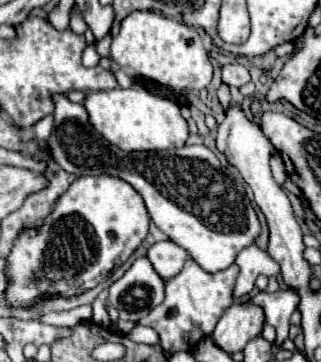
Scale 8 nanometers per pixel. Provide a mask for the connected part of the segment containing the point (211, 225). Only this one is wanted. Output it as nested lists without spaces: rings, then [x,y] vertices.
[[[61,93],[53,95],[53,103],[55,103],[53,111],[55,127],[51,131],[51,137],[47,139],[47,153],[53,157],[53,161],[57,161],[67,173],[73,173],[77,177],[111,175],[127,181],[143,197],[151,221],[165,235],[169,235],[171,241],[183,247],[199,263],[199,267],[203,267],[209,273],[223,271],[235,261],[235,255],[243,247],[251,245],[257,239],[261,225],[243,191],[241,179],[229,167],[223,167],[223,163],[215,157],[211,149],[207,149],[205,145],[185,145],[173,151],[123,153],[115,145],[109,145],[105,137],[101,137],[101,133],[97,133],[97,129],[89,125],[89,113],[85,113],[85,107],[81,103],[71,103],[67,95]]]

